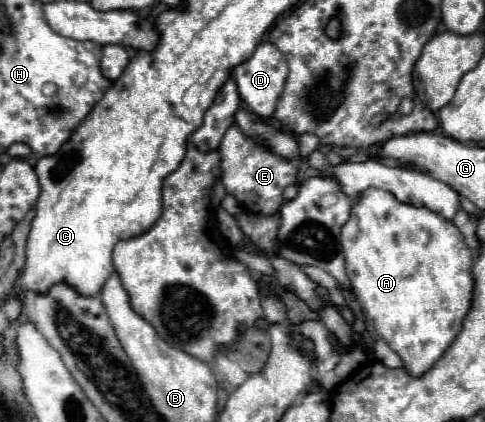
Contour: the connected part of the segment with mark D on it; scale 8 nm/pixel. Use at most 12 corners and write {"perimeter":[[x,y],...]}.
{"perimeter":[[260,43],[234,81],[246,107],[272,117],[288,77],[284,53]]}

